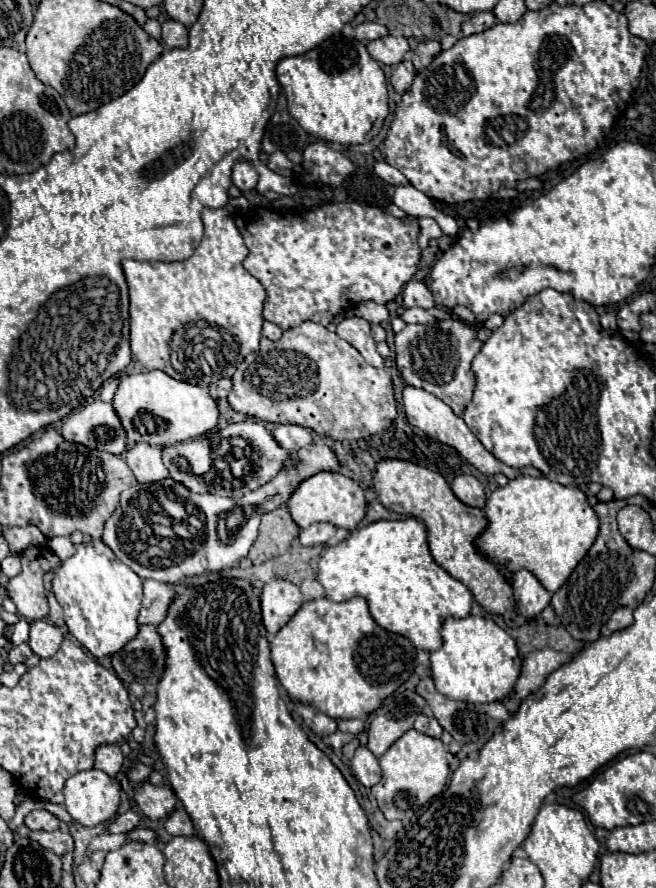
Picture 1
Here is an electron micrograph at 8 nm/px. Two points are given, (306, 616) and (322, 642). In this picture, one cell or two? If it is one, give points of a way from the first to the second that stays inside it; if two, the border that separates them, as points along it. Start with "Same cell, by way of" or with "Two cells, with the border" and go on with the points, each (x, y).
Same cell, by way of (322, 626)

